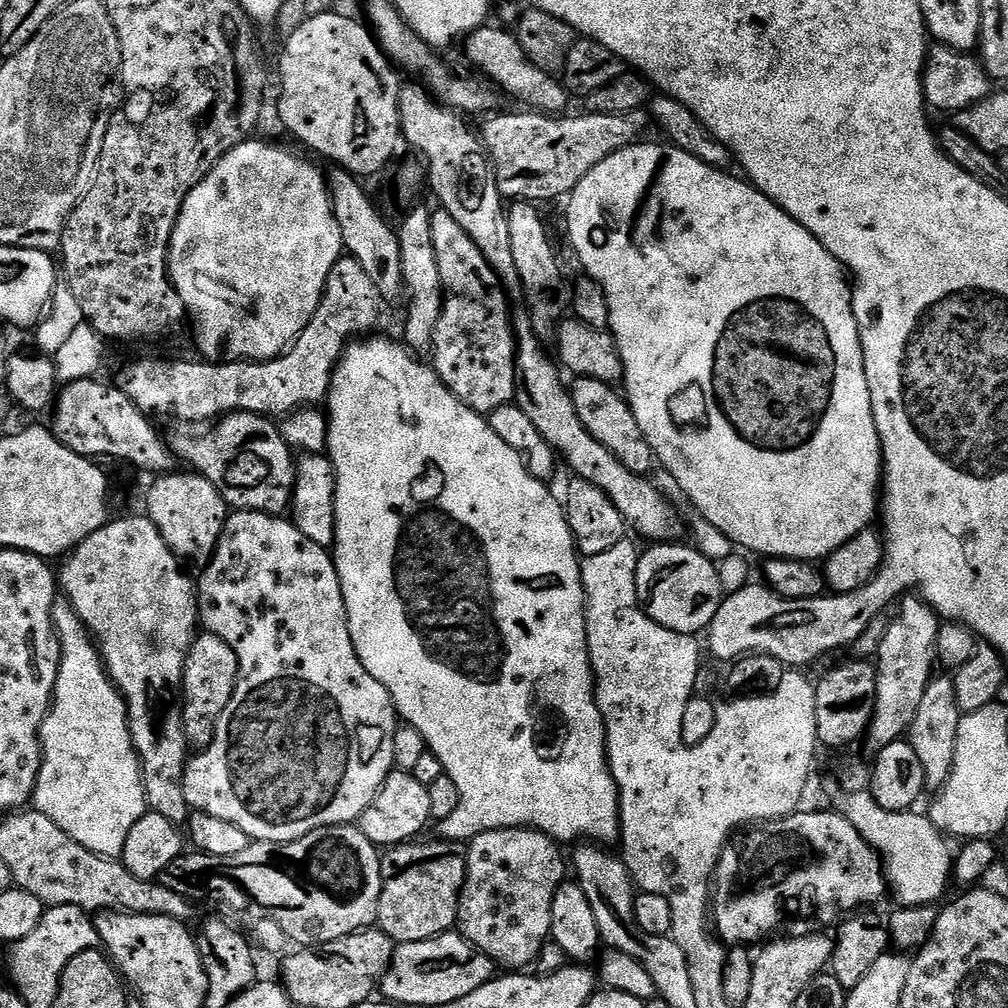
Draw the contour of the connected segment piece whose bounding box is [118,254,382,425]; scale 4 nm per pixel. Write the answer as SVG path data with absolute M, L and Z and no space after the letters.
M341 255L340 261L330 270L326 278L324 296L314 310L314 318L302 330L302 334L292 341L291 348L275 356L273 360L233 360L231 362L205 362L196 360L136 360L120 372L118 386L138 406L138 410L147 412L149 417L165 416L168 420L181 420L184 424L204 424L215 421L229 412L256 412L269 418L283 418L290 412L305 406L316 406L327 397L328 387L332 385L332 371L343 354L346 345L363 337L376 324L380 316L380 291L366 270L358 266L353 256Z

